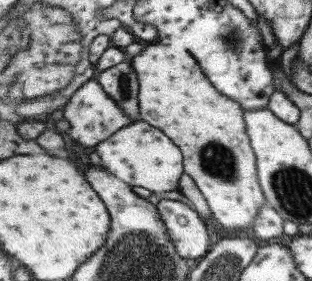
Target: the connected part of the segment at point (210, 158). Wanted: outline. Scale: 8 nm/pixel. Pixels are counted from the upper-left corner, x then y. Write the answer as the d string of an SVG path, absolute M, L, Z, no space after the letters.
M152 43L134 57L132 65L140 79L142 119L162 129L184 151L185 172L194 178L205 195L213 217L226 230L252 228L259 211L268 203L258 177L257 155L246 129L245 109L214 87L198 60L186 49Z

